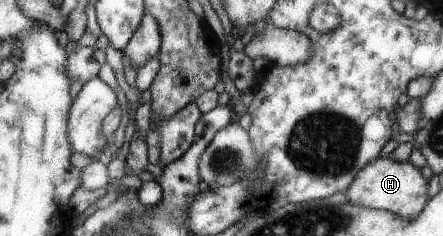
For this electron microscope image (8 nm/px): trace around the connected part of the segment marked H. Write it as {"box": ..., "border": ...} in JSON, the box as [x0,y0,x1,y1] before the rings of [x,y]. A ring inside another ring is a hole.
{"box":[344,156,426,219],"border":[[[388,156],[373,159],[368,165],[362,166],[356,178],[344,191],[351,204],[375,210],[384,210],[401,216],[402,219],[414,219],[423,210],[426,203],[426,179],[420,175],[410,160],[397,162]]]}

